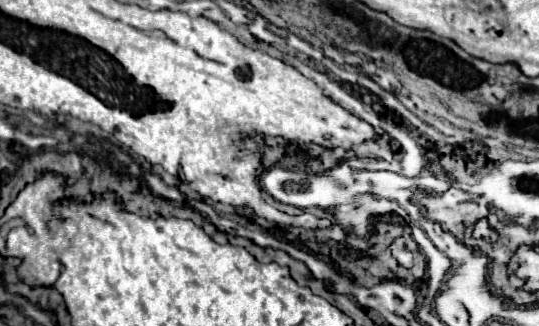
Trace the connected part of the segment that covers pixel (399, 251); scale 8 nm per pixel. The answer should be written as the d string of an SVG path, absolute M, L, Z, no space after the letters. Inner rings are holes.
M397 240L397 242L391 246L391 250L393 250L393 256L397 258L397 262L399 262L401 266L411 268L411 254L409 254L409 250L403 246L403 240Z

